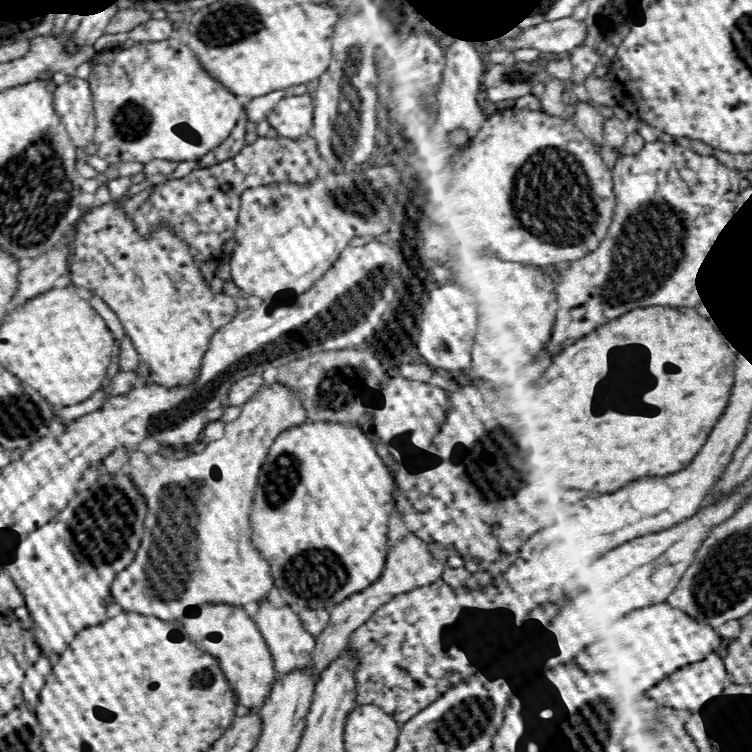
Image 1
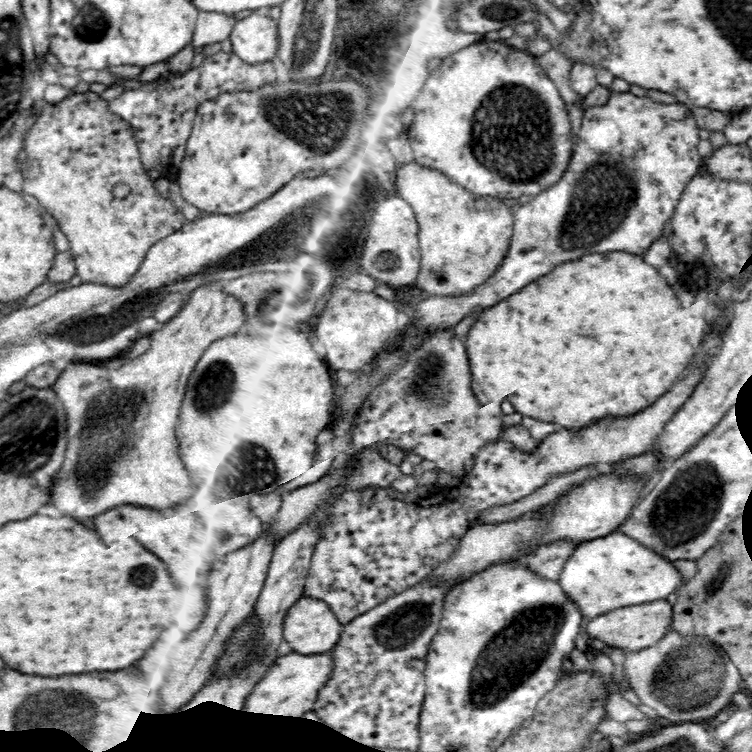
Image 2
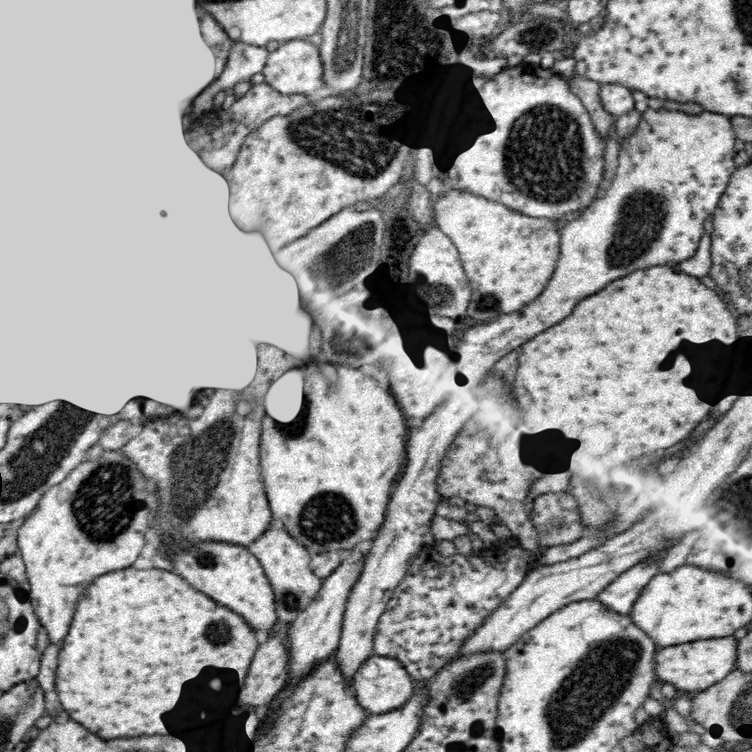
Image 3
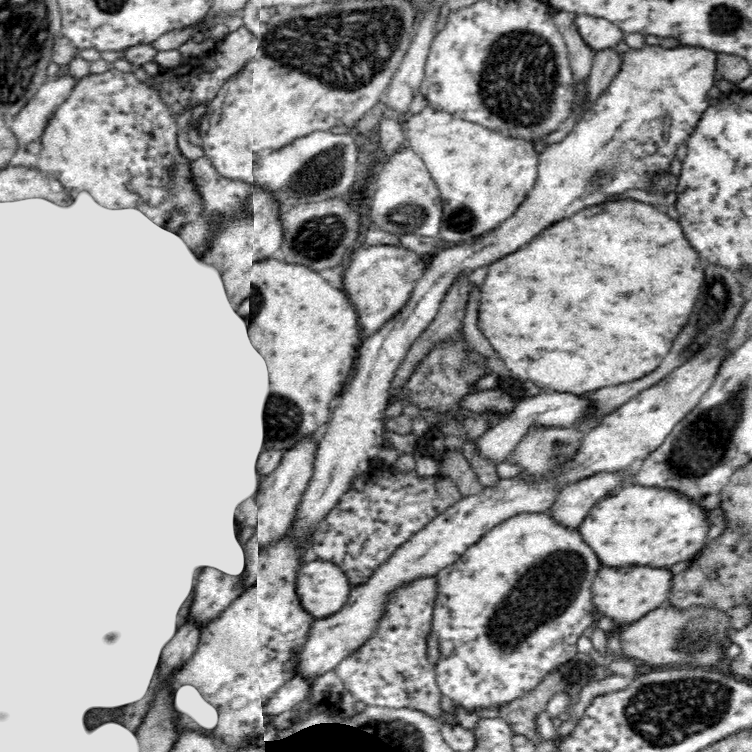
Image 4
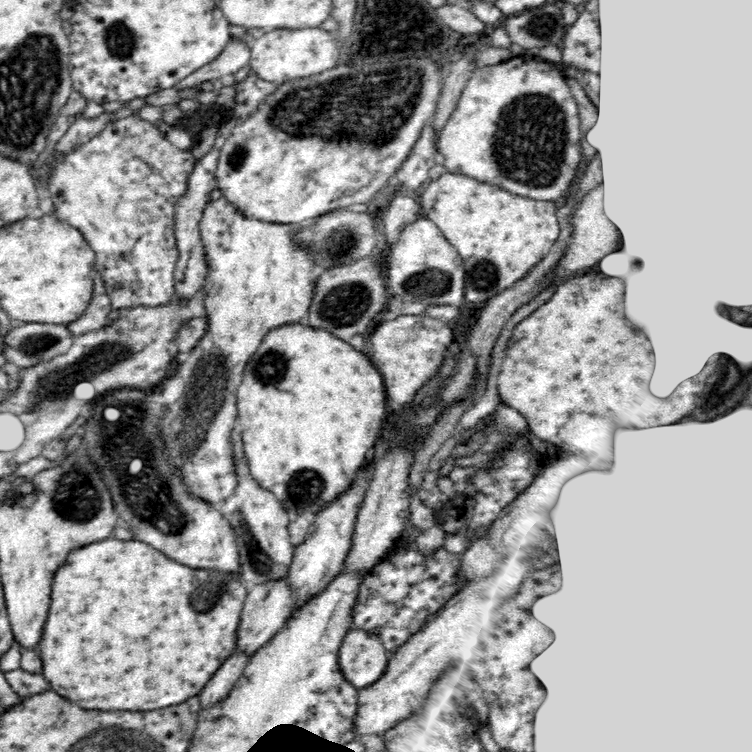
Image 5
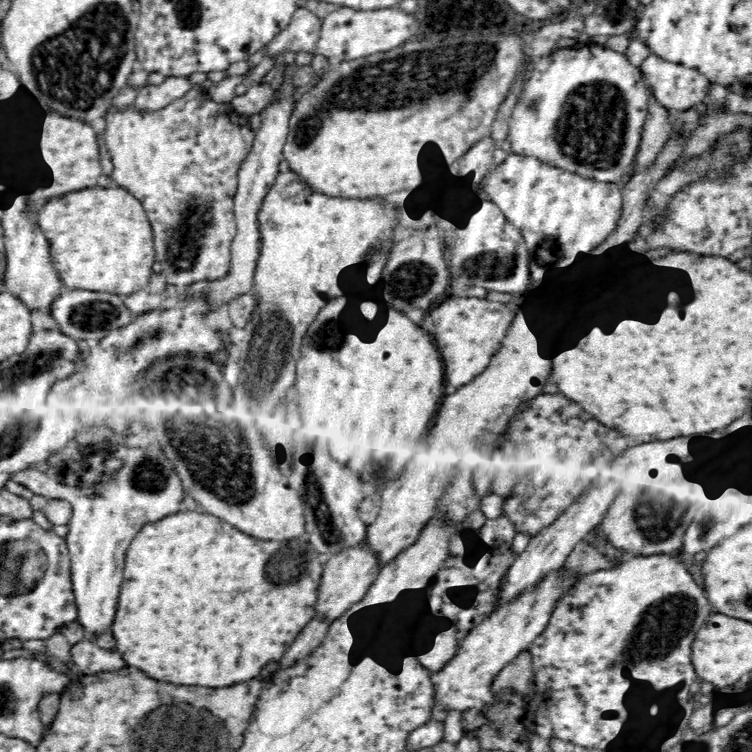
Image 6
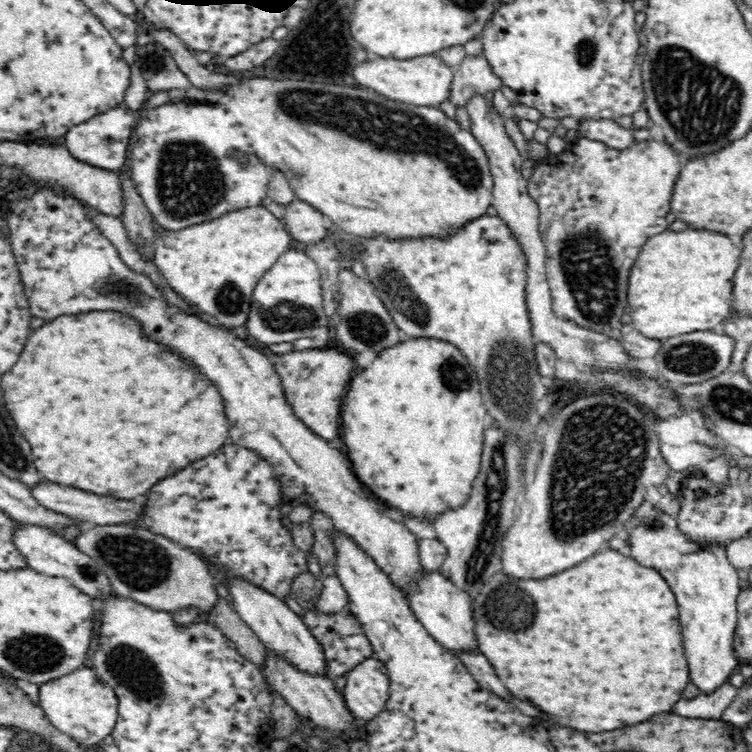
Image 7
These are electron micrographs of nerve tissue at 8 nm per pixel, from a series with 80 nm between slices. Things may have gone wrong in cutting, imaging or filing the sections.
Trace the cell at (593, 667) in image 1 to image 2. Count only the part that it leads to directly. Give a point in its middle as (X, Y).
(548, 561)

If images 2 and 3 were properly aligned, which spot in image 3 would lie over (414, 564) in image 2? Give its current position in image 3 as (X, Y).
(478, 615)

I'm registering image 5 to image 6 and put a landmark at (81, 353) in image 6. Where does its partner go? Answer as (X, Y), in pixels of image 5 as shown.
(24, 382)

